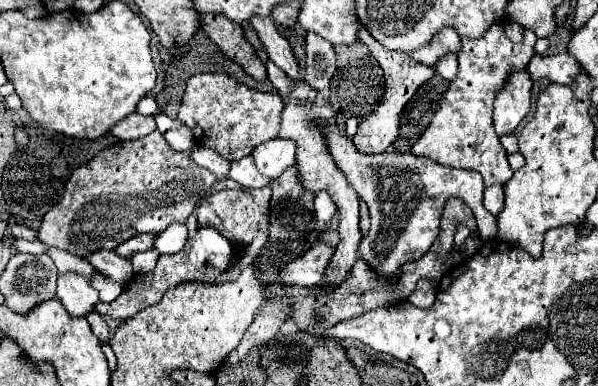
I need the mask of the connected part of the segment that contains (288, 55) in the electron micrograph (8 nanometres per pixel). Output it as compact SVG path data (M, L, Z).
M254 16L250 22L252 22L254 30L258 32L262 44L266 46L270 60L276 62L278 68L282 68L282 70L288 74L290 80L296 80L296 82L302 80L302 76L300 76L300 66L298 66L298 62L296 62L296 58L294 58L294 54L292 54L290 42L288 42L284 36L280 36L280 32L276 30L272 18L268 18L268 16L266 16L266 18Z

